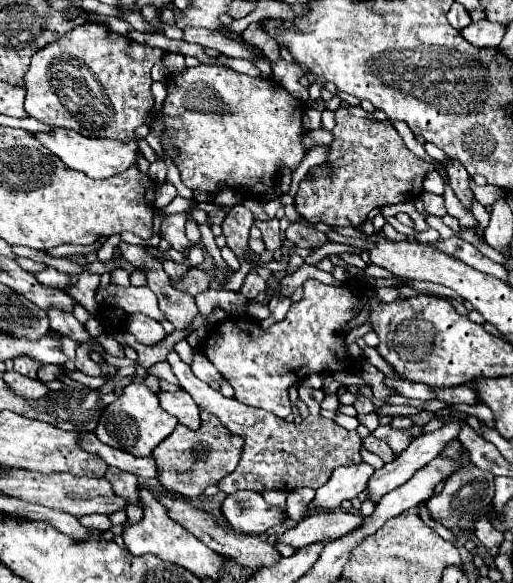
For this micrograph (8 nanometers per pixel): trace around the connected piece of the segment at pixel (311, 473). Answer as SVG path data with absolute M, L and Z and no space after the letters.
M174 350L168 352L166 362L172 366L174 376L180 380L180 386L196 400L196 404L202 410L208 410L214 416L218 416L220 422L228 430L232 430L234 434L240 434L246 440L244 454L242 454L238 468L218 482L222 492L226 492L226 494L234 494L238 490L256 490L256 492L286 490L286 492L292 492L294 488L302 488L302 486L318 490L324 482L330 480L332 472L338 466L350 466L350 464L362 462L362 458L360 458L362 440L360 440L358 432L346 430L346 428L338 426L334 420L320 416L318 414L320 398L312 400L312 404L308 404L310 416L306 420L302 420L300 424L290 424L266 410L250 408L250 406L238 402L236 398L226 398L218 390L210 388L206 382L194 384L194 380L198 380L198 378L192 374L190 366L184 364Z

